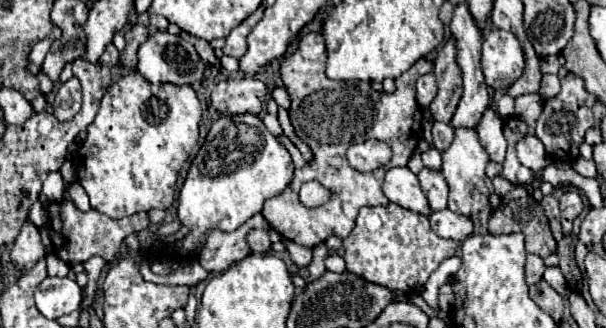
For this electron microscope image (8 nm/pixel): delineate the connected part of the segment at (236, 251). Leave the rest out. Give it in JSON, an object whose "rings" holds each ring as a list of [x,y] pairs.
{"rings":[[[256,214],[234,232],[210,232],[206,244],[198,252],[198,262],[202,264],[202,268],[210,272],[216,270],[218,274],[230,268],[232,264],[244,260],[246,256],[250,256],[252,250],[246,242],[246,234],[254,228],[270,230],[270,224],[266,224],[262,214]]]}

